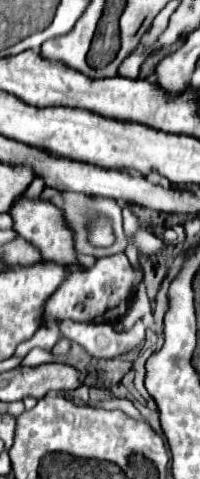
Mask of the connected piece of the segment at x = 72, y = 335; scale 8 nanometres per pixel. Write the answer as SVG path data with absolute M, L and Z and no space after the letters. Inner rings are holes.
M139 320L134 328L126 332L117 332L110 323L59 322L61 336L81 344L91 356L112 359L135 348L145 339L146 329L143 320Z

